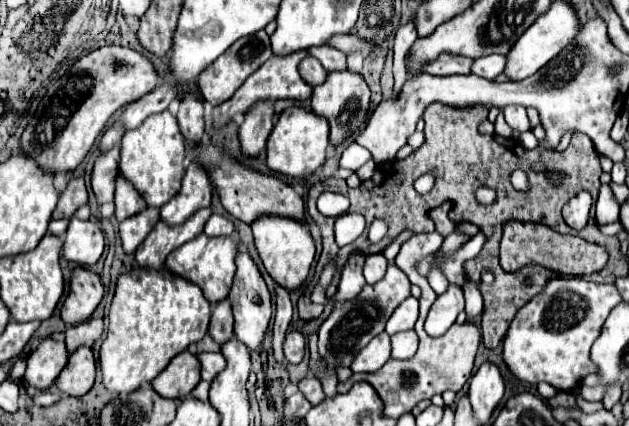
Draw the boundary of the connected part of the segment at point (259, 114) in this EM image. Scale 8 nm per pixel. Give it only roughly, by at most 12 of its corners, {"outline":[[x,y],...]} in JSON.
{"outline":[[257,101],[239,127],[241,151],[255,157],[273,129],[275,111]]}

